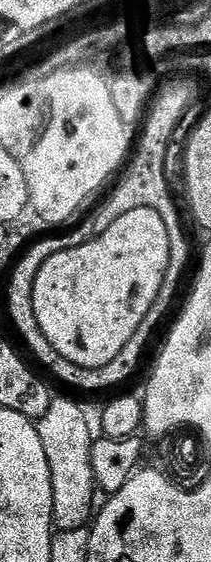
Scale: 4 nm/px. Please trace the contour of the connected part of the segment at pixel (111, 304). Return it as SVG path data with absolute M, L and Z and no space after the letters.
M139 207L135 211L127 211L127 215L119 215L119 219L115 219L115 223L111 223L111 227L107 227L107 231L103 231L103 235L89 238L89 242L80 245L77 249L59 251L59 255L51 255L51 259L47 259L47 263L43 263L43 267L39 267L39 275L35 275L35 291L33 292L35 319L39 319L39 327L43 331L43 335L47 335L51 347L55 347L55 351L59 351L59 355L63 355L63 359L71 359L71 363L84 369L94 369L103 367L103 363L111 363L111 359L115 359L115 355L119 355L119 351L123 351L123 347L127 347L127 343L131 343L131 335L135 335L135 331L139 331L139 327L145 324L147 315L153 312L153 305L157 302L159 291L163 287L166 277L171 273L170 255L171 243L167 239L167 226L163 223L163 215L159 215L159 211L155 211L151 207Z

